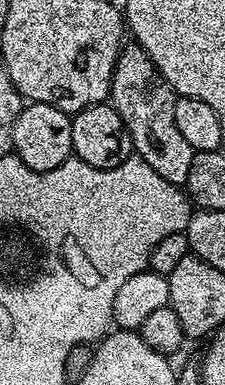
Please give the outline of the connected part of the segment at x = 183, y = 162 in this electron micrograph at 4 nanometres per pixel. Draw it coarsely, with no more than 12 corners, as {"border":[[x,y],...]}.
{"border":[[135,42],[120,50],[110,103],[135,155],[187,185],[194,155],[177,95]]}

